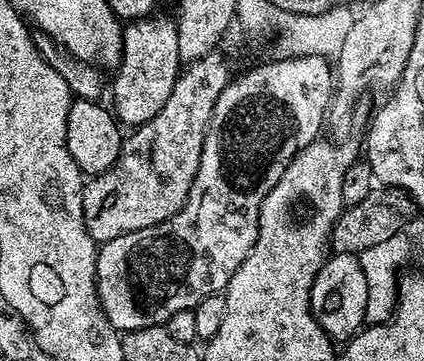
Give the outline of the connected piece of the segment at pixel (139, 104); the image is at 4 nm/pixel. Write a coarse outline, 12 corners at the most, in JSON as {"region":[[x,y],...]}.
{"region":[[175,19],[123,29],[112,113],[137,128],[180,73]]}

